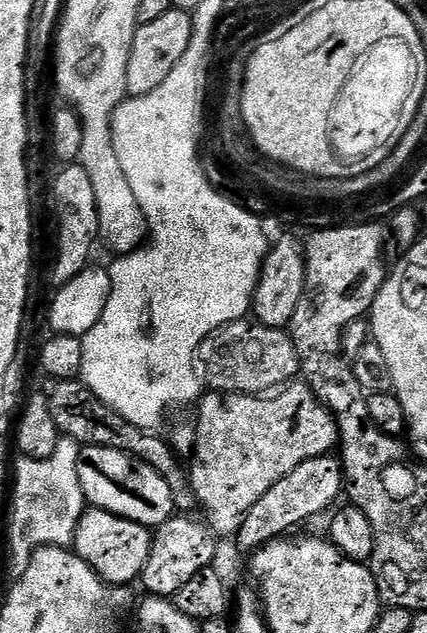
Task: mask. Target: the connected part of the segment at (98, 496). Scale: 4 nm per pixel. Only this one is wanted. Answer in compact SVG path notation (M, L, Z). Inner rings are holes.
M83 446L78 452L78 484L82 486L89 506L99 507L108 513L116 513L128 521L136 521L151 529L157 529L164 521L171 519L176 511L164 477L141 460L116 449Z

